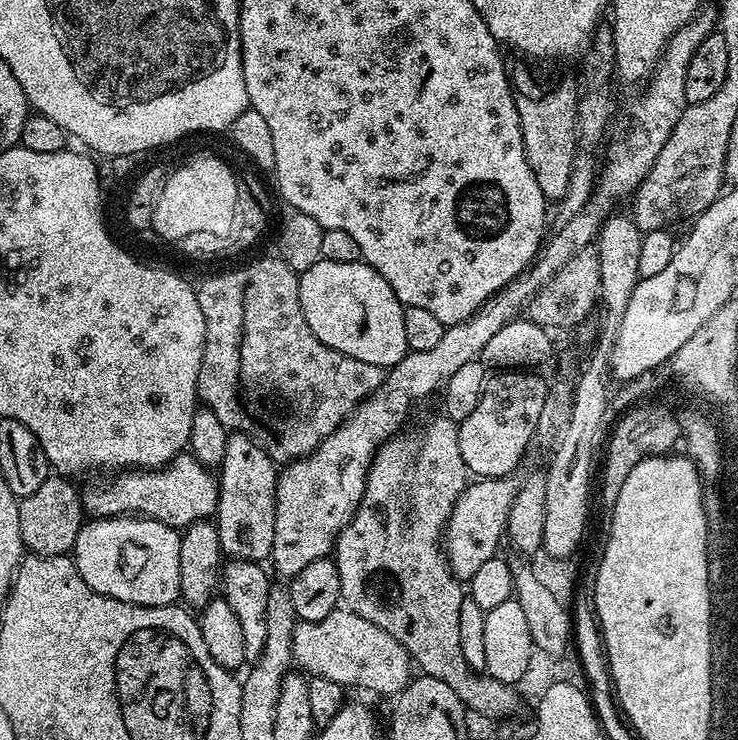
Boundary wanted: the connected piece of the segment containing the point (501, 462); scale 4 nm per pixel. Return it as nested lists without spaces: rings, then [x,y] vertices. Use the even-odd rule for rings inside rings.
[[[500,370],[489,375],[484,382],[482,398],[478,398],[478,406],[474,406],[470,418],[459,421],[458,447],[462,450],[462,462],[473,477],[512,476],[520,459],[527,454],[532,440],[537,439],[538,418],[542,418],[542,406],[548,397],[550,384],[547,379],[544,381],[536,374],[532,370]]]

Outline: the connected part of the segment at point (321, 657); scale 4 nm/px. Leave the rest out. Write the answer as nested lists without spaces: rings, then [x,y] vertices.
[[[338,606],[318,622],[299,621],[292,639],[292,659],[295,667],[303,670],[308,676],[325,676],[330,678],[330,682],[338,682],[345,686],[357,684],[368,692],[377,692],[378,695],[389,698],[399,696],[414,676],[414,661],[402,646],[402,642],[386,634],[382,626],[374,626],[374,622],[354,614],[347,606]]]

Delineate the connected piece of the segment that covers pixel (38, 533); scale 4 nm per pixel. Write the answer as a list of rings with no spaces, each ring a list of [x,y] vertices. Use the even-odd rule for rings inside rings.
[[[49,474],[34,490],[34,494],[20,500],[18,526],[22,530],[22,542],[33,556],[67,556],[78,538],[78,530],[86,522],[82,496],[71,479],[60,474]]]

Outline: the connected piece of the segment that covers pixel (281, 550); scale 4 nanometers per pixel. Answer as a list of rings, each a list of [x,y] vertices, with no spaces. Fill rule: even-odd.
[[[701,11],[670,37],[652,75],[646,81],[648,89],[644,97],[637,102],[632,112],[632,125],[628,133],[621,140],[613,142],[612,157],[605,164],[603,161],[599,169],[591,200],[584,212],[575,215],[572,223],[560,235],[556,235],[551,248],[541,247],[536,259],[515,280],[481,305],[474,315],[458,324],[447,325],[441,340],[433,349],[408,351],[402,362],[387,369],[380,387],[365,400],[359,401],[348,419],[324,437],[320,447],[308,456],[285,463],[279,469],[276,478],[274,546],[270,557],[270,564],[276,567],[278,575],[285,578],[297,576],[306,566],[310,566],[310,562],[325,559],[335,549],[340,531],[356,517],[376,451],[403,429],[400,427],[412,408],[412,399],[420,400],[431,392],[439,393],[460,367],[477,359],[483,353],[486,342],[490,342],[490,338],[494,338],[502,326],[517,319],[527,309],[534,293],[562,266],[566,266],[574,254],[585,251],[599,237],[605,219],[613,215],[615,208],[612,207],[619,200],[627,201],[633,195],[656,163],[666,140],[682,117],[684,108],[689,105],[686,98],[686,66],[690,66],[694,50],[698,50],[698,46],[702,46],[704,39],[714,31],[717,20],[715,11]]]

